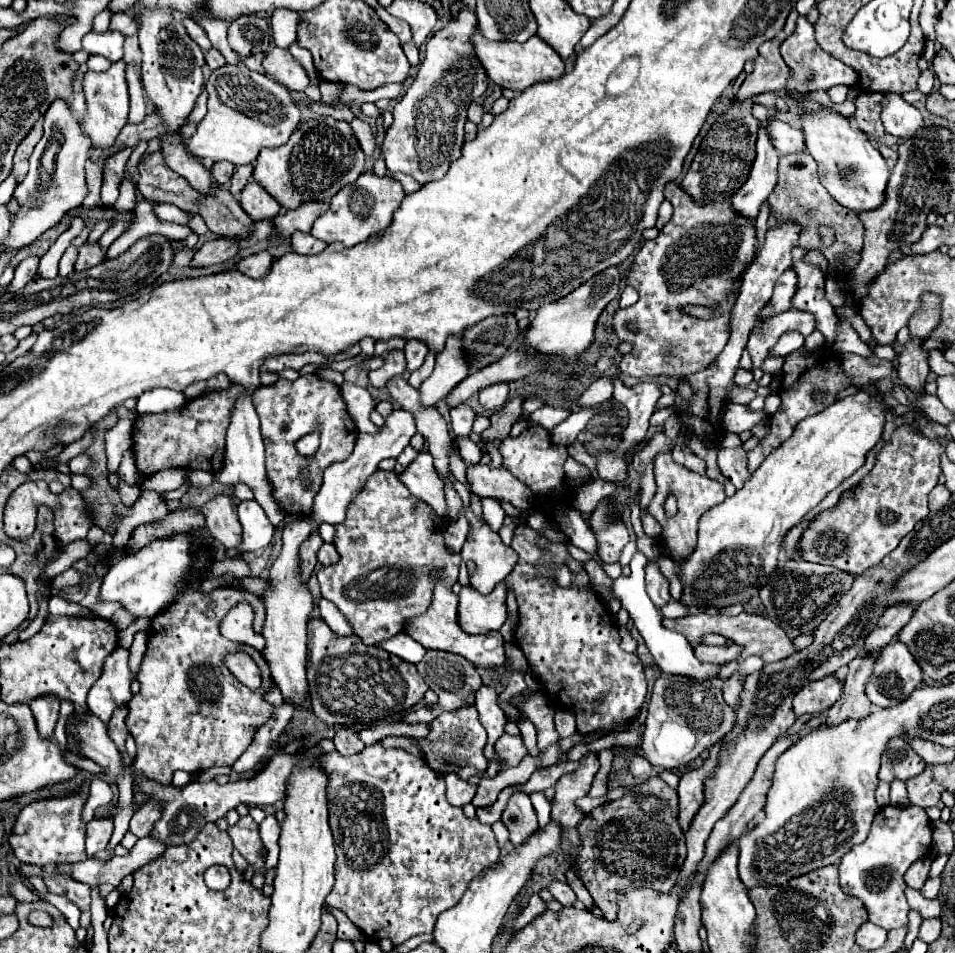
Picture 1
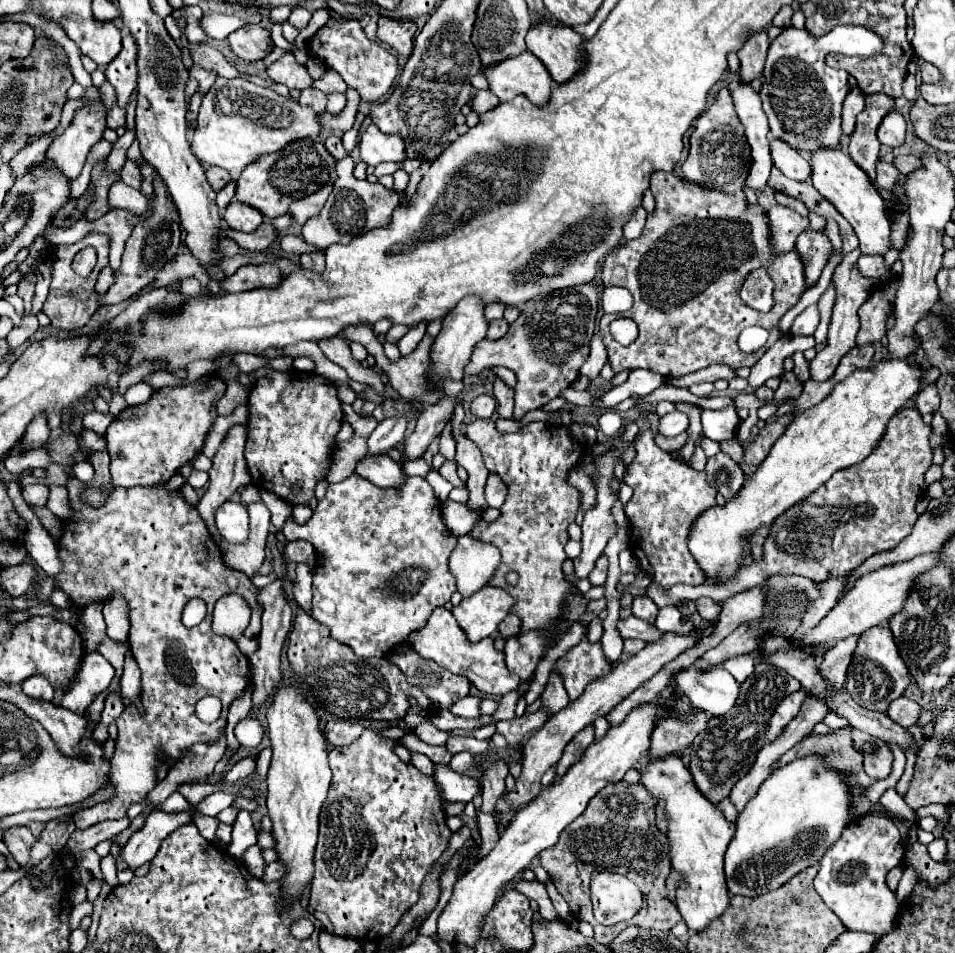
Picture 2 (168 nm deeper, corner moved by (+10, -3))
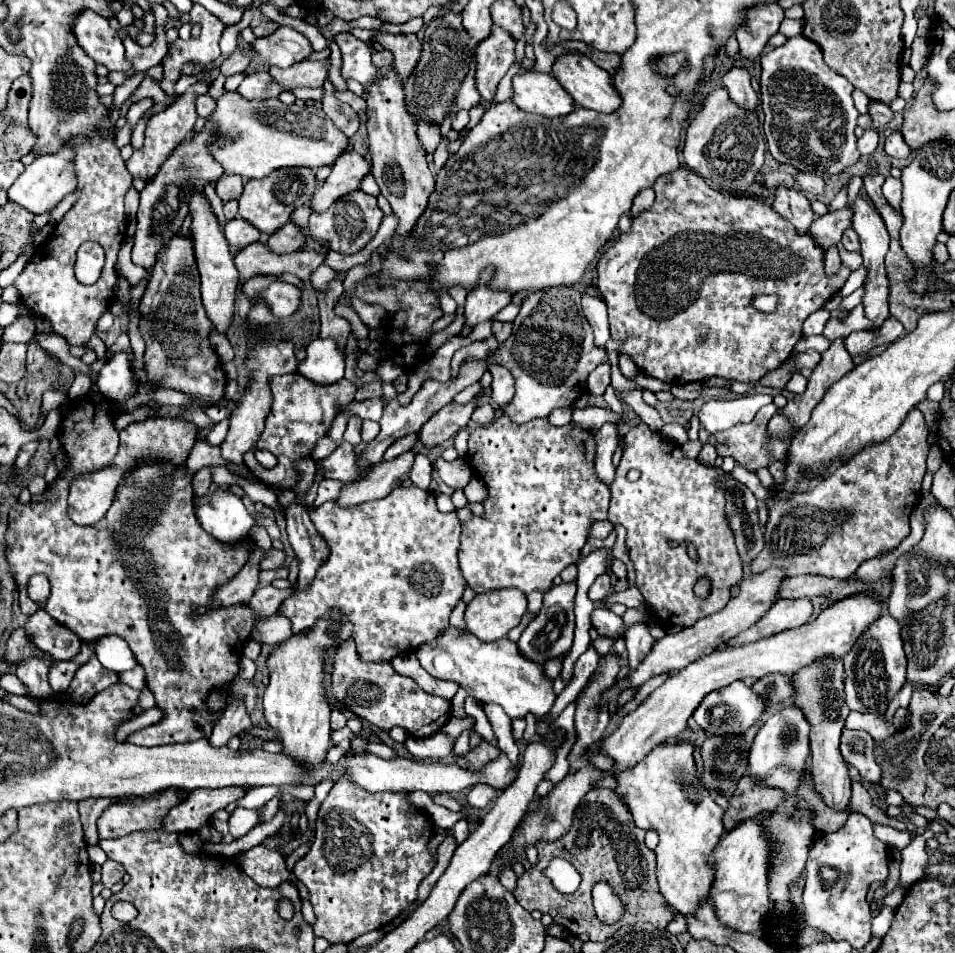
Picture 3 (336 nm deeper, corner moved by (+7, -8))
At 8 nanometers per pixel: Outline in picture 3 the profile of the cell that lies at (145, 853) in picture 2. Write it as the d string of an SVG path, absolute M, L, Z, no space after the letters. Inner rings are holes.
M216 788L216 790L192 790L188 798L174 806L168 816L162 820L162 832L198 832L202 824L210 820L216 810L228 808L232 802L238 802L244 794L244 788Z

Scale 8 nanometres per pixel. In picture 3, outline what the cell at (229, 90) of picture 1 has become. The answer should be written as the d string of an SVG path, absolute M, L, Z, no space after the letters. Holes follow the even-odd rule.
M226 90L216 100L216 110L210 114L208 122L218 128L214 142L208 144L208 152L222 164L226 174L238 174L244 180L264 178L278 168L306 166L316 170L324 164L334 164L336 156L350 144L350 138L314 106L286 106L278 98L248 100L236 90Z

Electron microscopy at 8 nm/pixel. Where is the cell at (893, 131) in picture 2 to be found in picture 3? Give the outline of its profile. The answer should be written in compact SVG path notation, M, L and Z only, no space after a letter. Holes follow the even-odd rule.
M892 132L886 138L884 148L886 148L886 154L894 156L894 158L906 158L910 154L910 146L904 142L904 136L900 132Z

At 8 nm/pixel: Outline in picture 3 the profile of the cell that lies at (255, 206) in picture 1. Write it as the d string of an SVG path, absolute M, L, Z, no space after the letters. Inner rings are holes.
M236 216L234 220L226 222L226 226L224 226L224 236L226 236L228 244L230 244L232 254L234 254L234 252L242 250L244 246L258 242L258 240L260 240L260 230L256 230L256 228L254 228L250 222L246 222L244 218Z

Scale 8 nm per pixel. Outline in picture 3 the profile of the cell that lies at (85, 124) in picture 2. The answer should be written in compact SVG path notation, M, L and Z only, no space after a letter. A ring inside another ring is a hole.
M62 148L60 152L54 154L42 154L38 156L30 166L26 166L26 170L18 176L18 180L12 184L12 188L8 190L8 198L12 202L18 202L20 206L24 206L26 210L34 212L34 214L42 214L46 210L56 208L56 204L70 192L76 190L76 170L74 170L74 158L76 152L72 148Z

